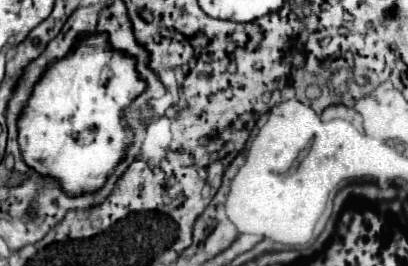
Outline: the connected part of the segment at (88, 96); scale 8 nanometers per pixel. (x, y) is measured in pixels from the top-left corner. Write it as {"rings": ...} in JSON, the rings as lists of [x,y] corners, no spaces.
{"rings":[[[106,34],[82,38],[76,52],[56,62],[56,66],[44,74],[44,82],[38,82],[32,92],[28,108],[18,122],[18,142],[24,162],[44,176],[54,176],[64,192],[80,194],[80,190],[98,190],[106,182],[106,176],[124,158],[126,130],[122,124],[122,110],[144,90],[146,84],[136,76],[134,60],[112,50]]]}

